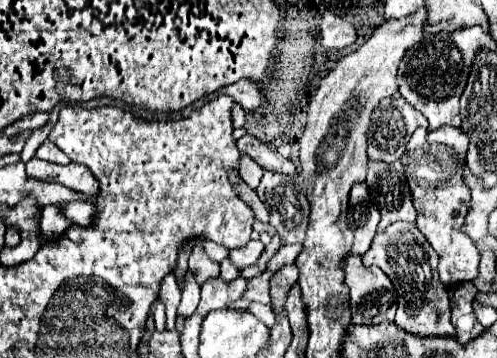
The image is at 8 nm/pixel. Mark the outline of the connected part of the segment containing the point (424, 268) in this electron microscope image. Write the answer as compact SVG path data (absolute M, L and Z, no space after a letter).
M393 223L385 231L379 231L371 243L371 249L361 255L367 267L377 265L387 273L397 291L397 315L395 323L413 335L455 335L451 325L451 305L447 287L439 279L439 257L429 245L425 235L415 223Z

